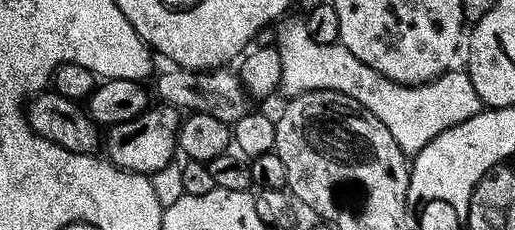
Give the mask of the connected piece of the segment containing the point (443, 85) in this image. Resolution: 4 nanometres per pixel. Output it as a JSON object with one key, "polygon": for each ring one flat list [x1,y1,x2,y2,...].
{"polygon":[[305,21,290,22,278,34,276,45,282,65,281,93,286,96,307,94,310,90,335,90,344,96,352,96,372,116,376,116,392,132,392,140,408,156,423,150,440,132,468,120,484,109,480,96,465,69,451,69,432,82,420,86,402,86,388,80,376,68,368,68,348,48,340,44,316,44,308,32]]}

